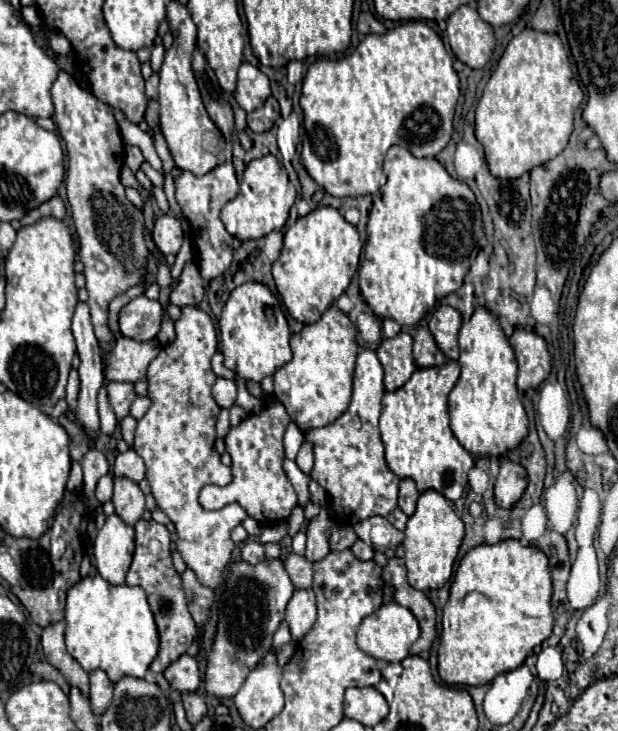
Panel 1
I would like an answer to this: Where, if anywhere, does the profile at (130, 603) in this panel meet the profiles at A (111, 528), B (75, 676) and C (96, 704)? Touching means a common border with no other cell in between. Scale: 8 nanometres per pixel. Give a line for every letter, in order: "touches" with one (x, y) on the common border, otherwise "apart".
A: touches (106, 581)
B: touches (69, 652)
C: touches (105, 673)

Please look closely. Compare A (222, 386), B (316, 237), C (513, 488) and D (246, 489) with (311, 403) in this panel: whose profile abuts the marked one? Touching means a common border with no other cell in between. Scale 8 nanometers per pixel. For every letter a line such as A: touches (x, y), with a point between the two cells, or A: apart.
A: apart
B: touches (321, 315)
C: apart
D: touches (284, 406)

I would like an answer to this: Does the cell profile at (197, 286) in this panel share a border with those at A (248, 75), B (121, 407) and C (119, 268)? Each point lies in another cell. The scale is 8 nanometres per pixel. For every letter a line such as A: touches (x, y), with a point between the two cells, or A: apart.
A: apart
B: apart
C: apart

